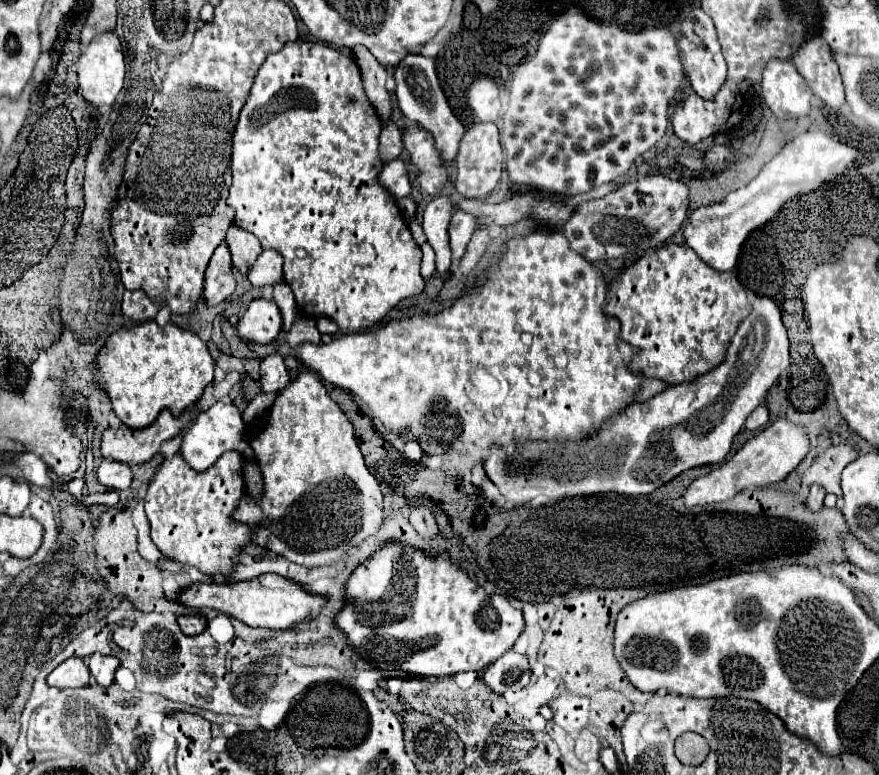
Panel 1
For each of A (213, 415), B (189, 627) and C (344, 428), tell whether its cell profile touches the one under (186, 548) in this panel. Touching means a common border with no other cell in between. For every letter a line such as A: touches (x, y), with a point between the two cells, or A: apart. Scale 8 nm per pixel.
A: touches (211, 464)
B: apart
C: touches (242, 521)

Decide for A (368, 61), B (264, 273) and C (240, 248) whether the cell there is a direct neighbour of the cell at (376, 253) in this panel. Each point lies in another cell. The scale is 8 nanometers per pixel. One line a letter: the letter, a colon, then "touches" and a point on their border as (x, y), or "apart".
A: touches (364, 89)
B: touches (282, 258)
C: touches (251, 233)

